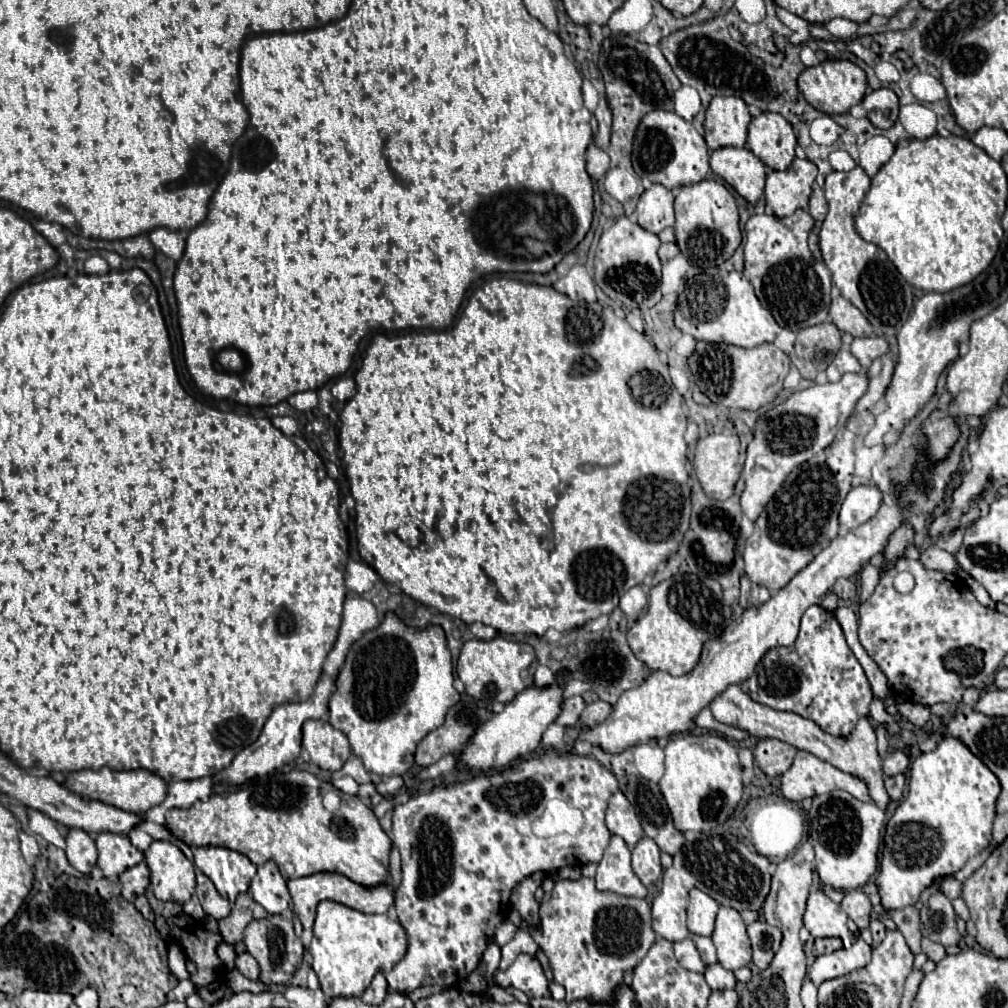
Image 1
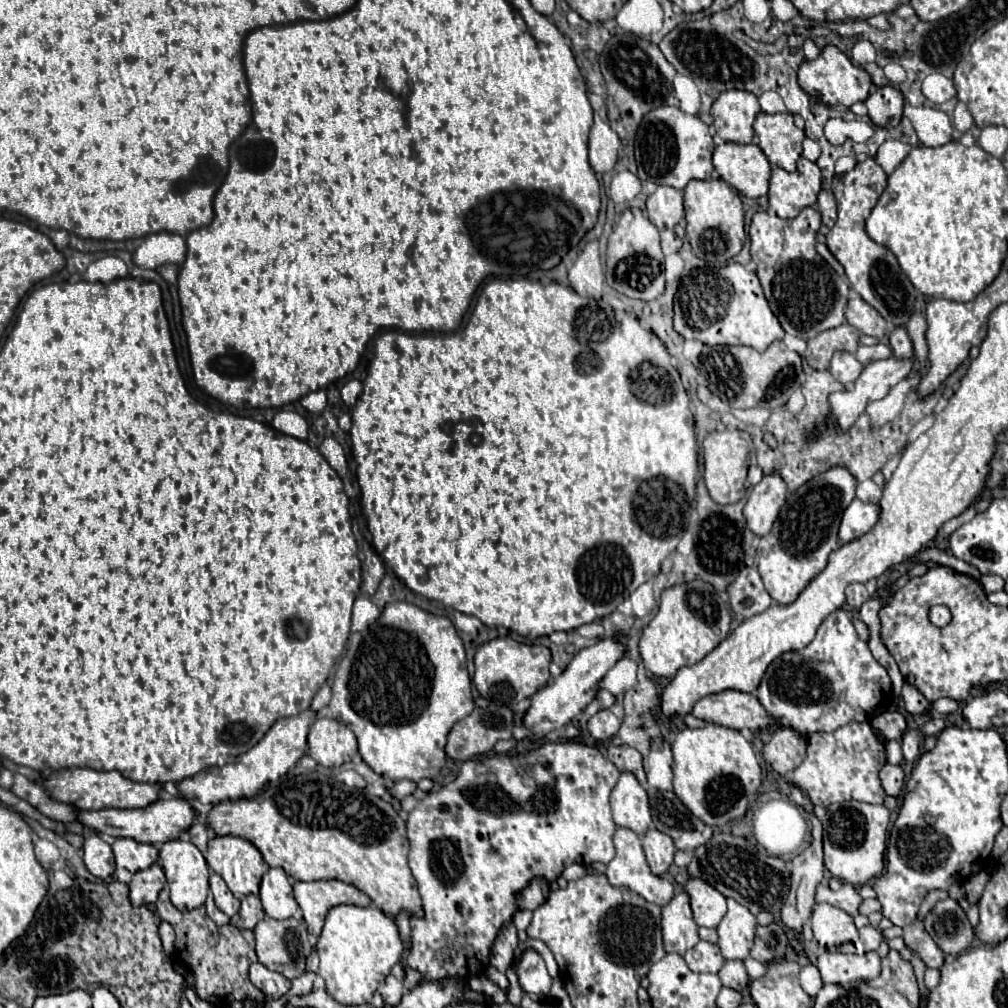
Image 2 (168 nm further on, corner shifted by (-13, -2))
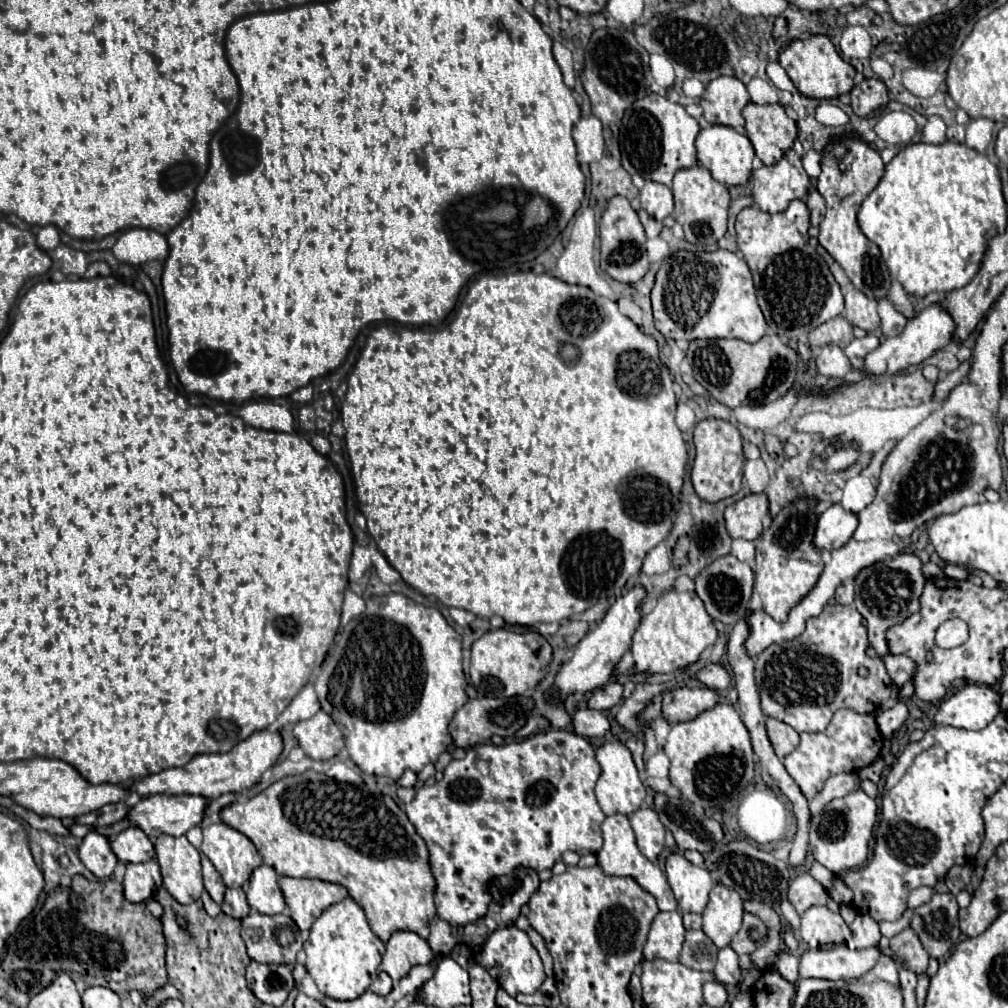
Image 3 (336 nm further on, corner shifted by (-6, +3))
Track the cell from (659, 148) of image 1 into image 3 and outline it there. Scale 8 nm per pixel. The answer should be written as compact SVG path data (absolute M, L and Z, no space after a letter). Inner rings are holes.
M652 93L644 99L638 99L624 113L620 127L622 165L630 175L638 173L642 179L658 181L670 187L676 171L698 165L696 147L694 147L698 133L700 133L698 121L690 117L682 105Z

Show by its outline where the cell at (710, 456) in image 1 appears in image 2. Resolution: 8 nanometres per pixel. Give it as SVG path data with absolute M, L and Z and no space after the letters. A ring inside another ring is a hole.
M725 428L709 432L703 440L703 458L705 458L705 486L711 494L711 498L719 504L735 504L745 494L745 480L747 480L747 468L749 468L749 454L751 454L753 442L751 436L743 430Z

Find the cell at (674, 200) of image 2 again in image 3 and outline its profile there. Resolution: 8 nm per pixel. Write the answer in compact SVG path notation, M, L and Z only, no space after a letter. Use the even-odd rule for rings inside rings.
M646 181L646 185L640 189L640 203L642 209L658 221L662 221L674 211L674 199L670 187L656 181Z

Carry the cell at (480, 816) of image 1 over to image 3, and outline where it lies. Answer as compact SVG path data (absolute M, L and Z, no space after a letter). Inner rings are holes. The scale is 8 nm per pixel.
M550 729L550 731L540 731L536 735L530 735L522 741L516 741L516 743L510 743L510 745L492 745L492 743L484 743L484 745L474 745L466 751L466 757L462 759L454 759L446 771L444 771L444 779L434 783L434 785L422 785L418 791L416 791L416 797L406 805L406 815L410 819L410 823L416 827L418 835L424 839L426 847L428 847L428 853L430 853L430 871L434 875L434 881L436 881L436 887L434 887L434 905L436 905L436 917L450 923L450 925L470 925L470 923L476 923L480 921L482 917L486 917L488 913L488 905L492 903L492 895L488 893L488 883L494 879L494 877L500 877L500 875L510 875L514 869L518 867L530 867L534 871L544 871L544 869L552 869L554 863L560 861L562 853L564 851L576 851L578 855L588 855L588 853L596 853L602 845L602 833L600 833L600 825L602 821L606 819L606 815L602 813L598 801L596 801L596 795L594 795L594 785L600 777L602 769L596 761L596 753L592 749L592 745L572 733L572 731L558 731L558 729Z

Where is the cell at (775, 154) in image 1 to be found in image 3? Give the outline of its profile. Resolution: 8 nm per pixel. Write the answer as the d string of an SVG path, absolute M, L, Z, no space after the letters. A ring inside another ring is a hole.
M748 103L742 111L746 119L746 135L764 165L778 163L794 145L798 135L796 123L786 115L780 103L756 105Z

